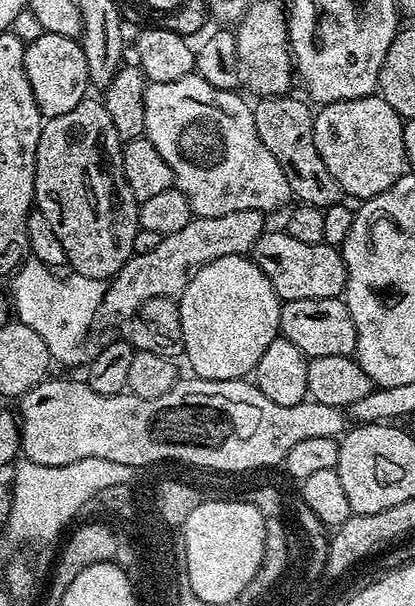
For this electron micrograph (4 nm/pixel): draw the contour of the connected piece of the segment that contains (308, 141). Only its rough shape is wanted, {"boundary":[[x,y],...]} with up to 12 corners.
{"boundary":[[257,98],[254,129],[295,198],[332,207],[344,190],[314,145],[313,108]]}

